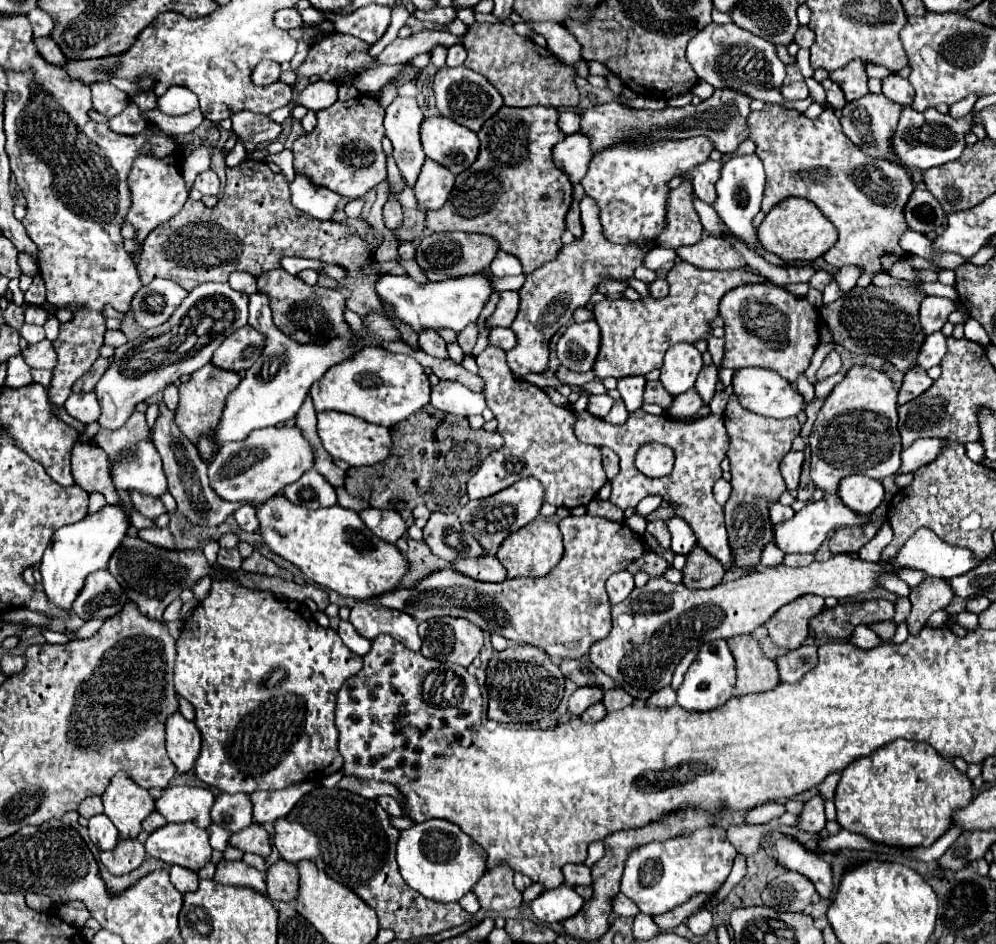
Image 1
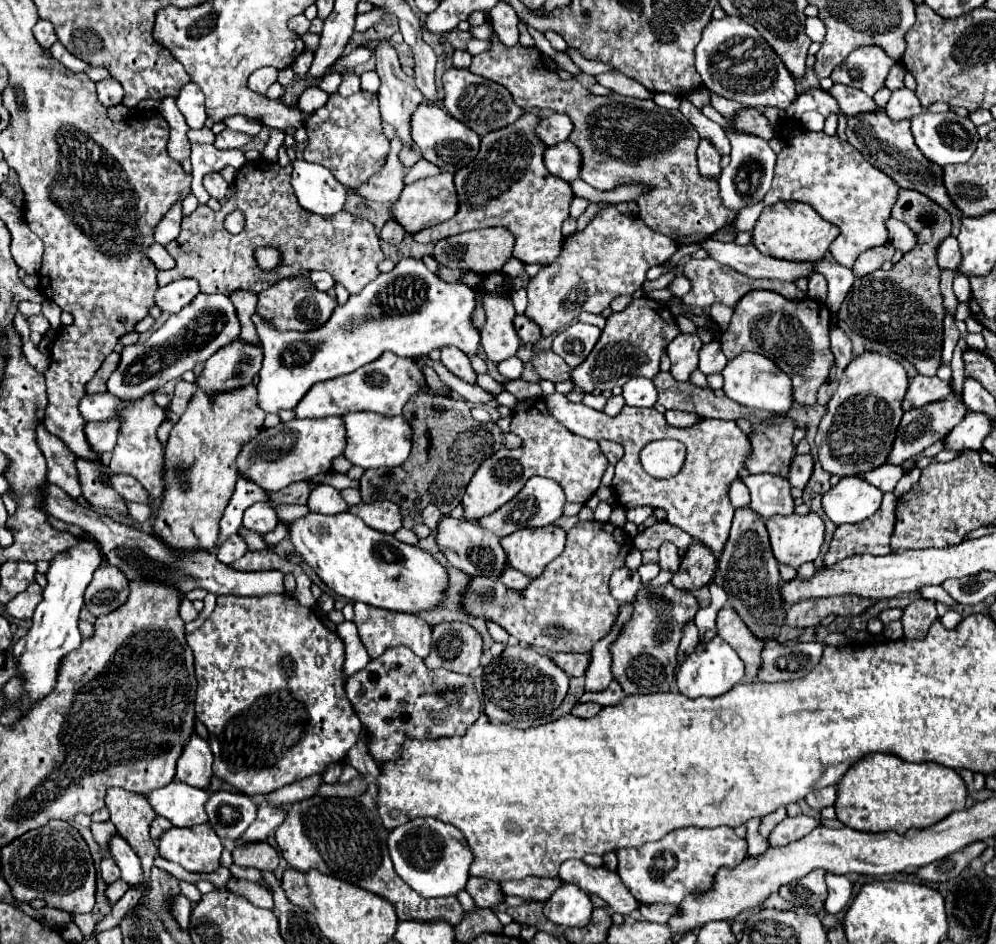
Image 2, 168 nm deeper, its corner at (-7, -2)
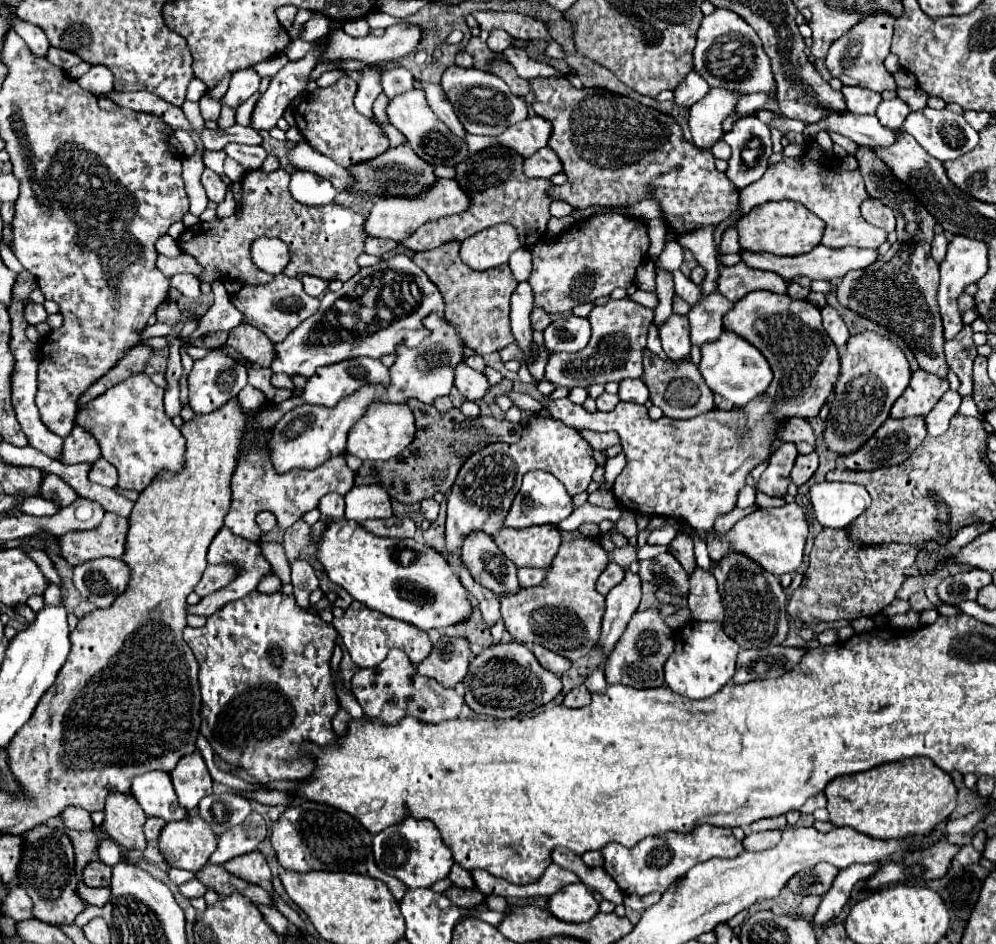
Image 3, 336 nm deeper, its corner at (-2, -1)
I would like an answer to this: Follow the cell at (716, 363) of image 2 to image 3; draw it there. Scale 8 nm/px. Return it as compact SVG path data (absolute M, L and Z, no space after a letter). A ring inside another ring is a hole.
M718 292L710 296L702 296L700 304L692 306L690 320L690 340L698 348L708 342L716 342L722 334L722 316L732 308L732 304L722 298Z

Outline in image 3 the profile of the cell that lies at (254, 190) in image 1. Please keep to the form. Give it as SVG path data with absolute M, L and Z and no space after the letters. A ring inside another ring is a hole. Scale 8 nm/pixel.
M250 170L242 178L242 214L232 214L230 218L216 218L212 222L200 222L182 232L182 236L178 238L178 246L184 254L190 254L192 258L196 258L196 262L204 268L204 272L200 274L200 282L212 284L216 280L222 280L222 282L242 280L244 284L252 284L252 286L272 282L274 276L258 270L248 256L250 244L260 236L280 238L282 242L286 242L286 246L290 248L290 262L288 262L288 268L284 270L284 274L288 274L288 276L312 274L312 276L318 276L324 280L346 282L354 274L358 274L360 266L356 260L364 252L364 240L366 240L364 216L350 208L344 208L340 204L330 204L330 206L322 206L322 208L302 206L300 202L294 202L294 198L290 196L288 180L290 180L290 174L286 170L276 170L276 172Z

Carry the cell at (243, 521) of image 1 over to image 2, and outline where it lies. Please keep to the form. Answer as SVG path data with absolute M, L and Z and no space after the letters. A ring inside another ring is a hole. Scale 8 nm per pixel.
M253 503L243 515L243 525L247 529L253 529L253 531L263 533L263 535L273 531L277 521L279 519L277 519L275 509L271 505L267 505L267 503Z

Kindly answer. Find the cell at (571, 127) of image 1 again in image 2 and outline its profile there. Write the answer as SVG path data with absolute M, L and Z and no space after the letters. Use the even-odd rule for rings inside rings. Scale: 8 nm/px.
M553 113L545 119L541 119L539 127L535 127L535 135L539 135L539 141L543 141L543 145L547 145L547 147L567 141L571 131L573 131L571 119L567 115L559 115L559 113Z

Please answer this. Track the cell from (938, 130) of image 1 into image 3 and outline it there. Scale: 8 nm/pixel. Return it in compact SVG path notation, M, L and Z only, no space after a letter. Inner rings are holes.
M930 106L918 110L918 112L910 112L908 118L904 120L902 126L908 134L914 136L914 140L936 160L946 162L946 160L954 160L966 152L970 152L976 144L978 144L978 132L964 120L962 114L950 112L950 110L934 110Z

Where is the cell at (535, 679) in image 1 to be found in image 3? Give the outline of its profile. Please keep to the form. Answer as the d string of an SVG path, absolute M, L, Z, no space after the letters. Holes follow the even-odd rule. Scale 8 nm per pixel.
M520 642L508 644L494 644L480 652L464 678L466 704L476 712L490 718L514 718L518 714L534 712L536 708L554 700L560 690L562 682L550 670L544 670L532 650Z

